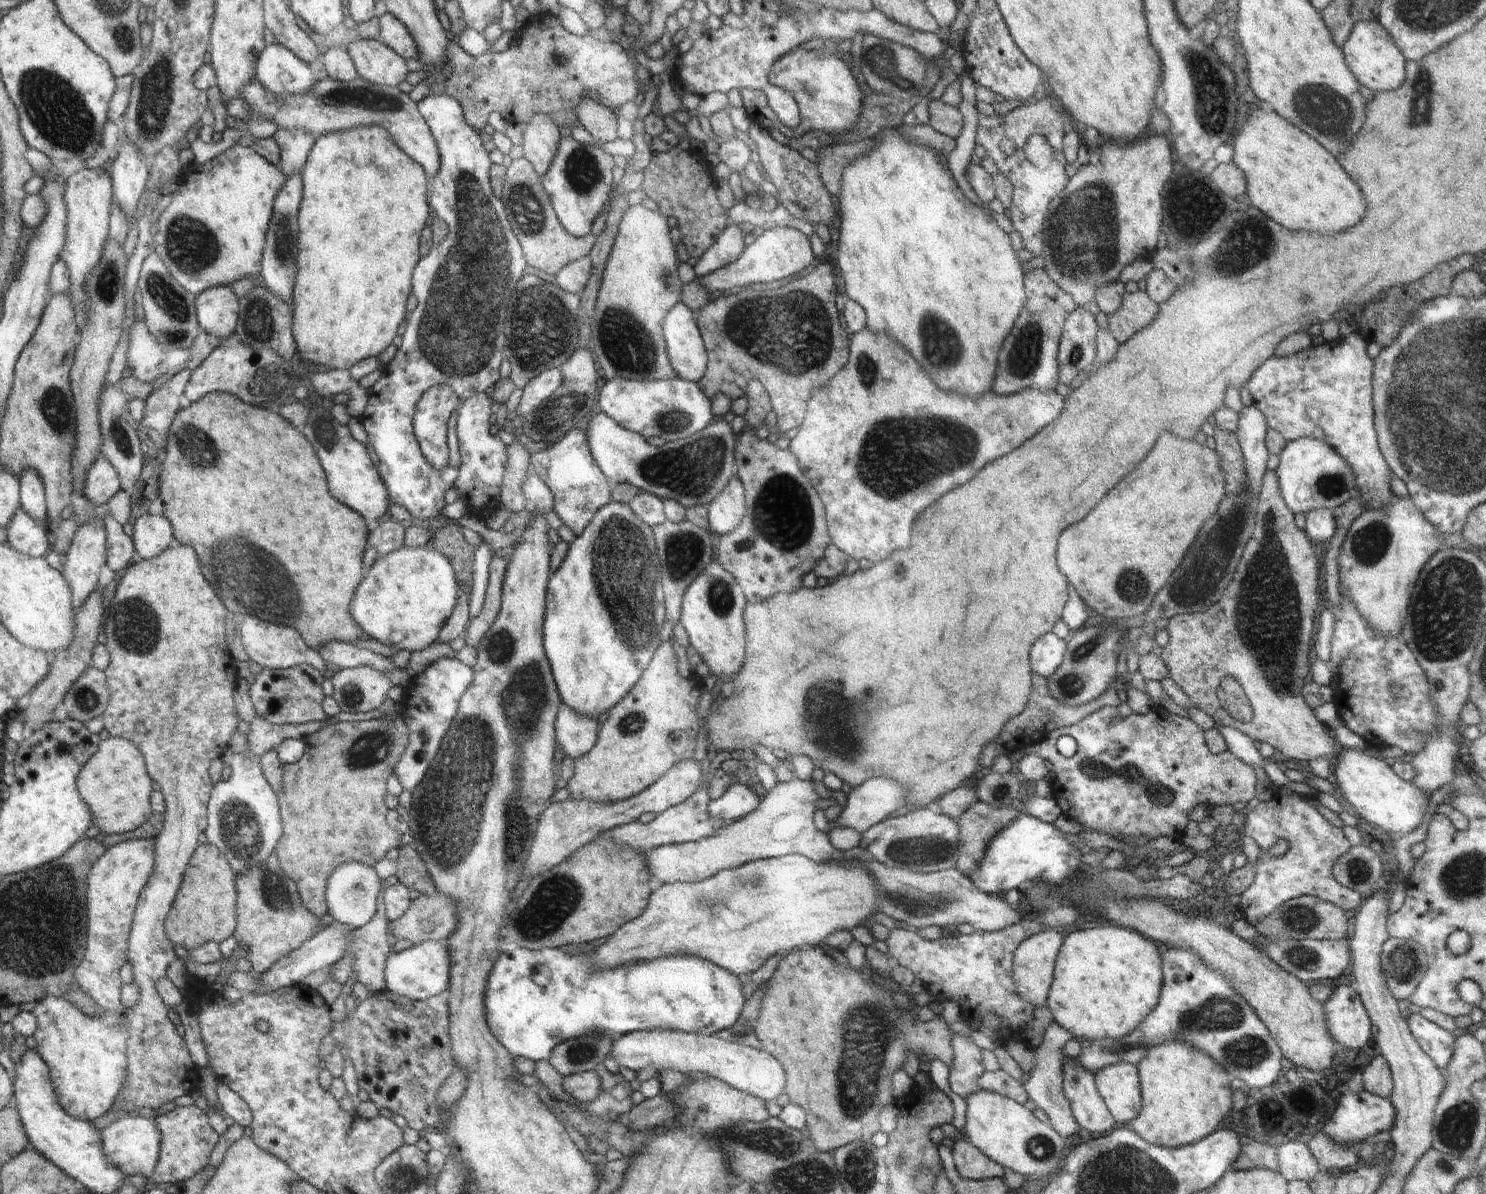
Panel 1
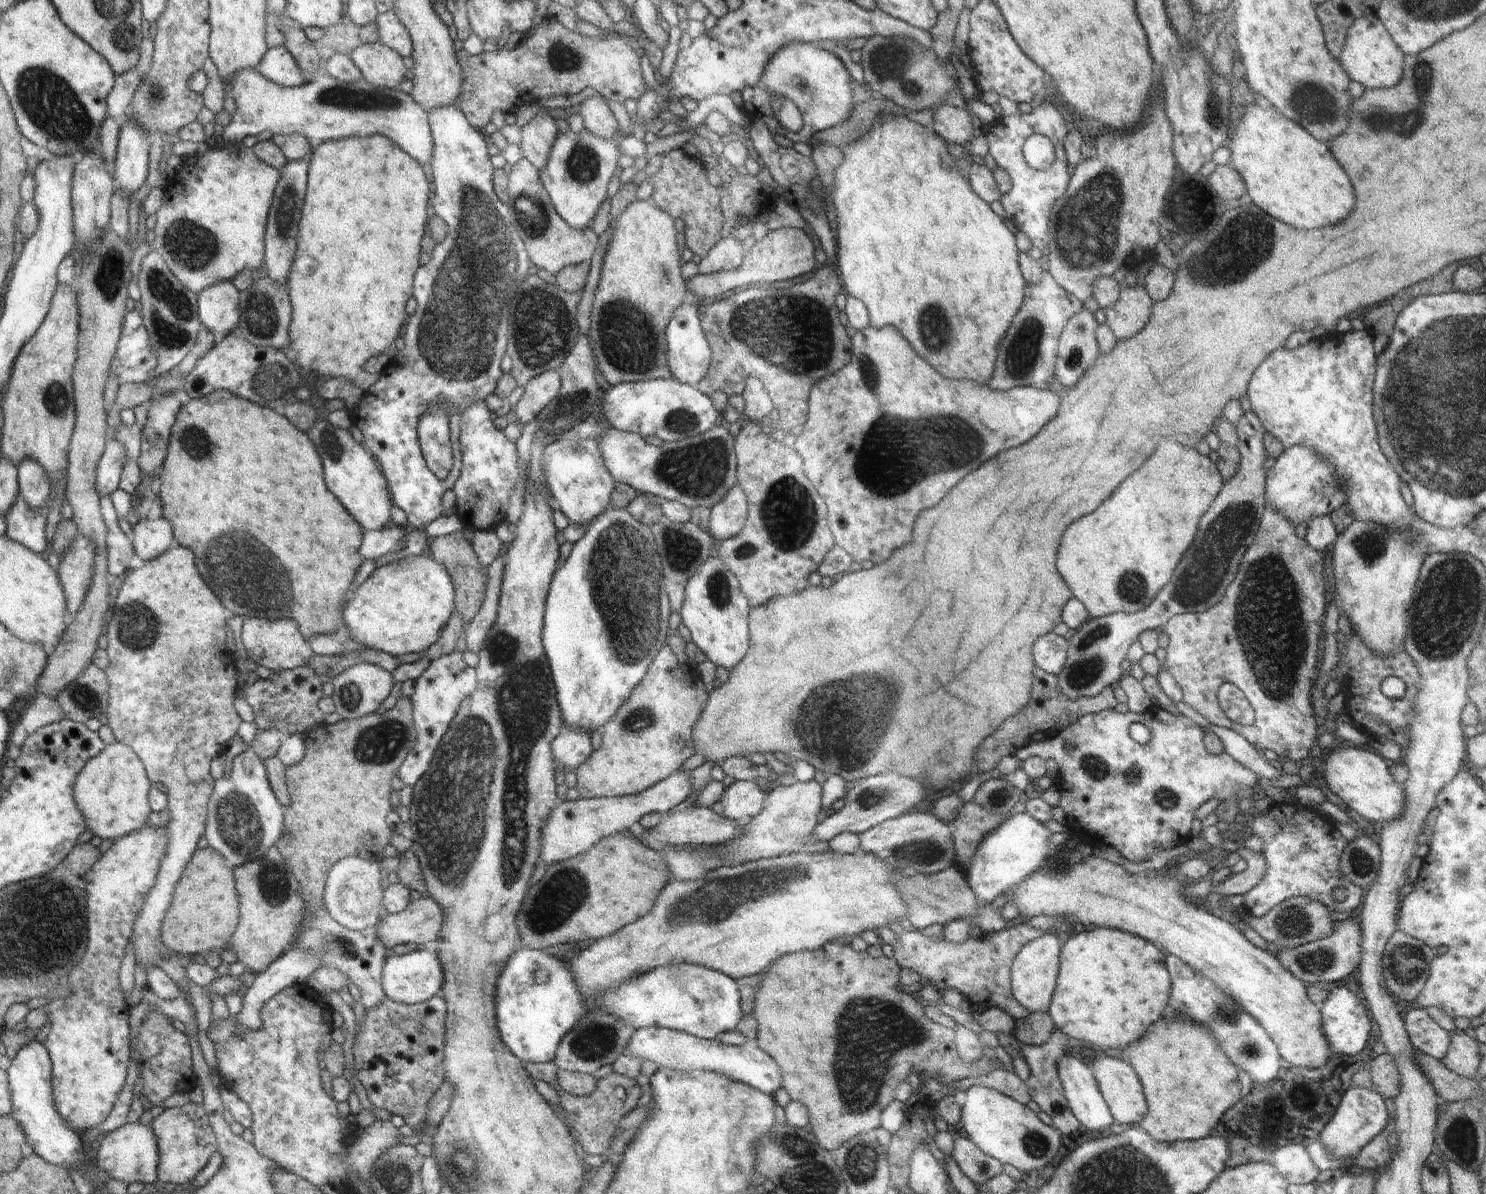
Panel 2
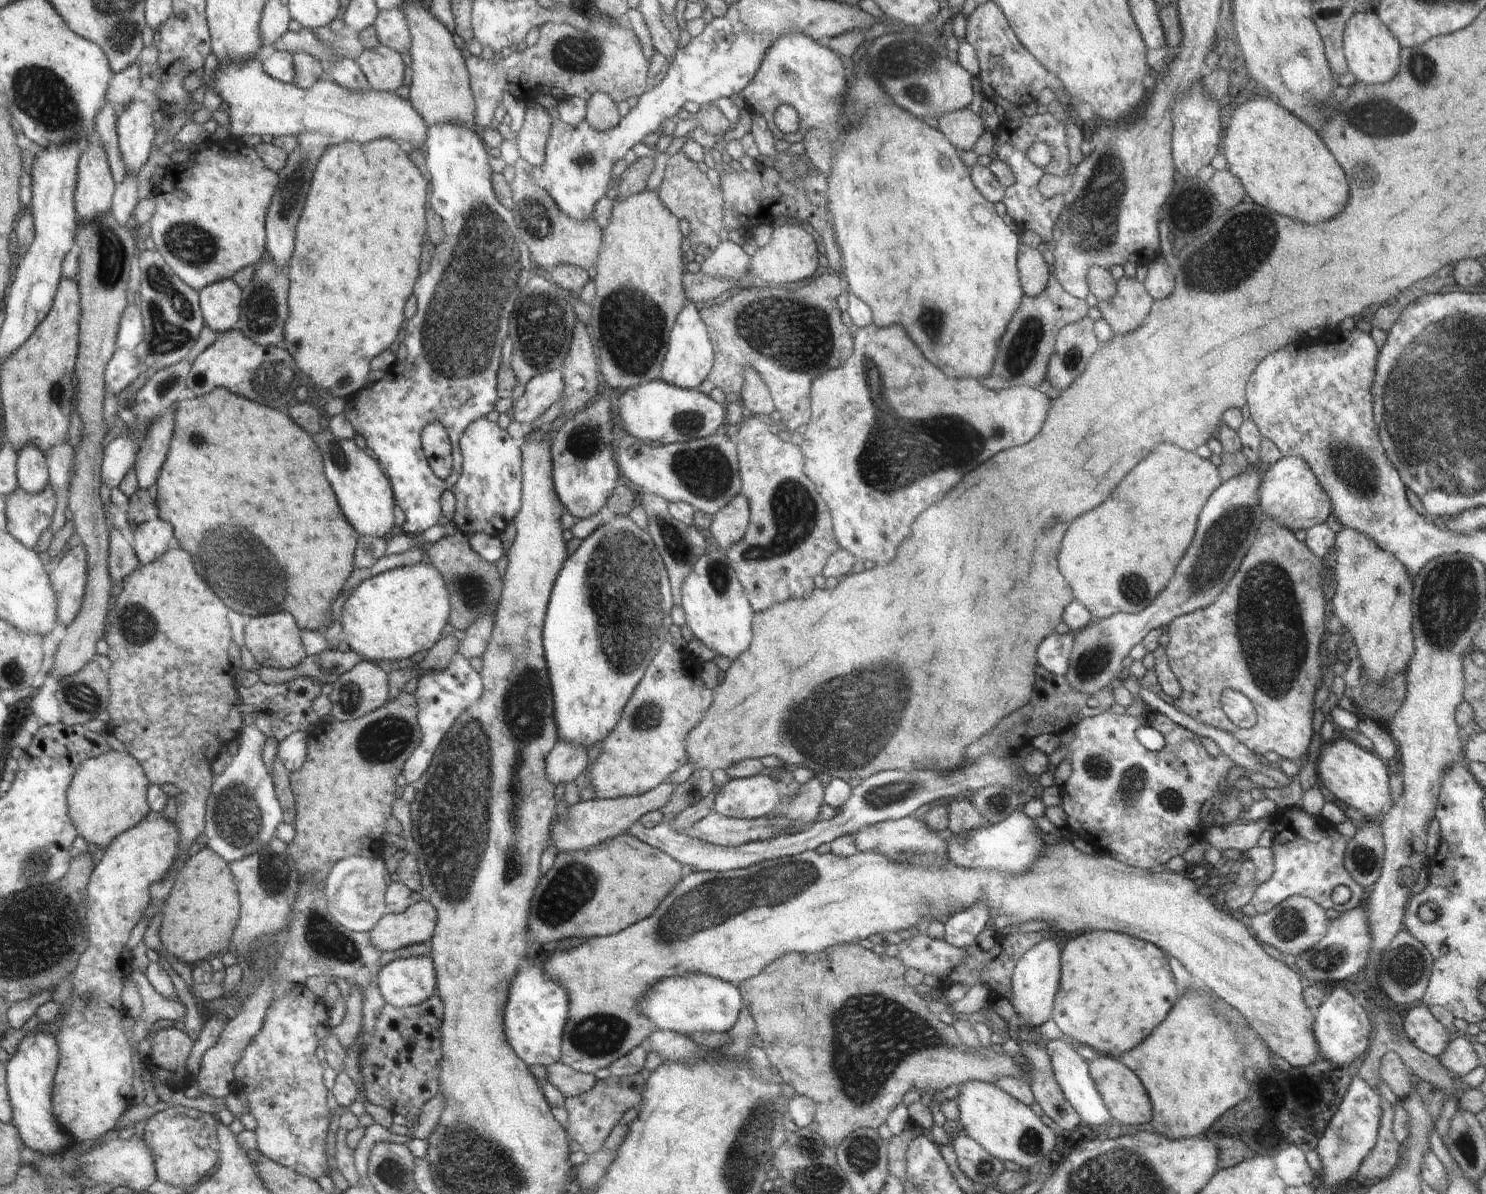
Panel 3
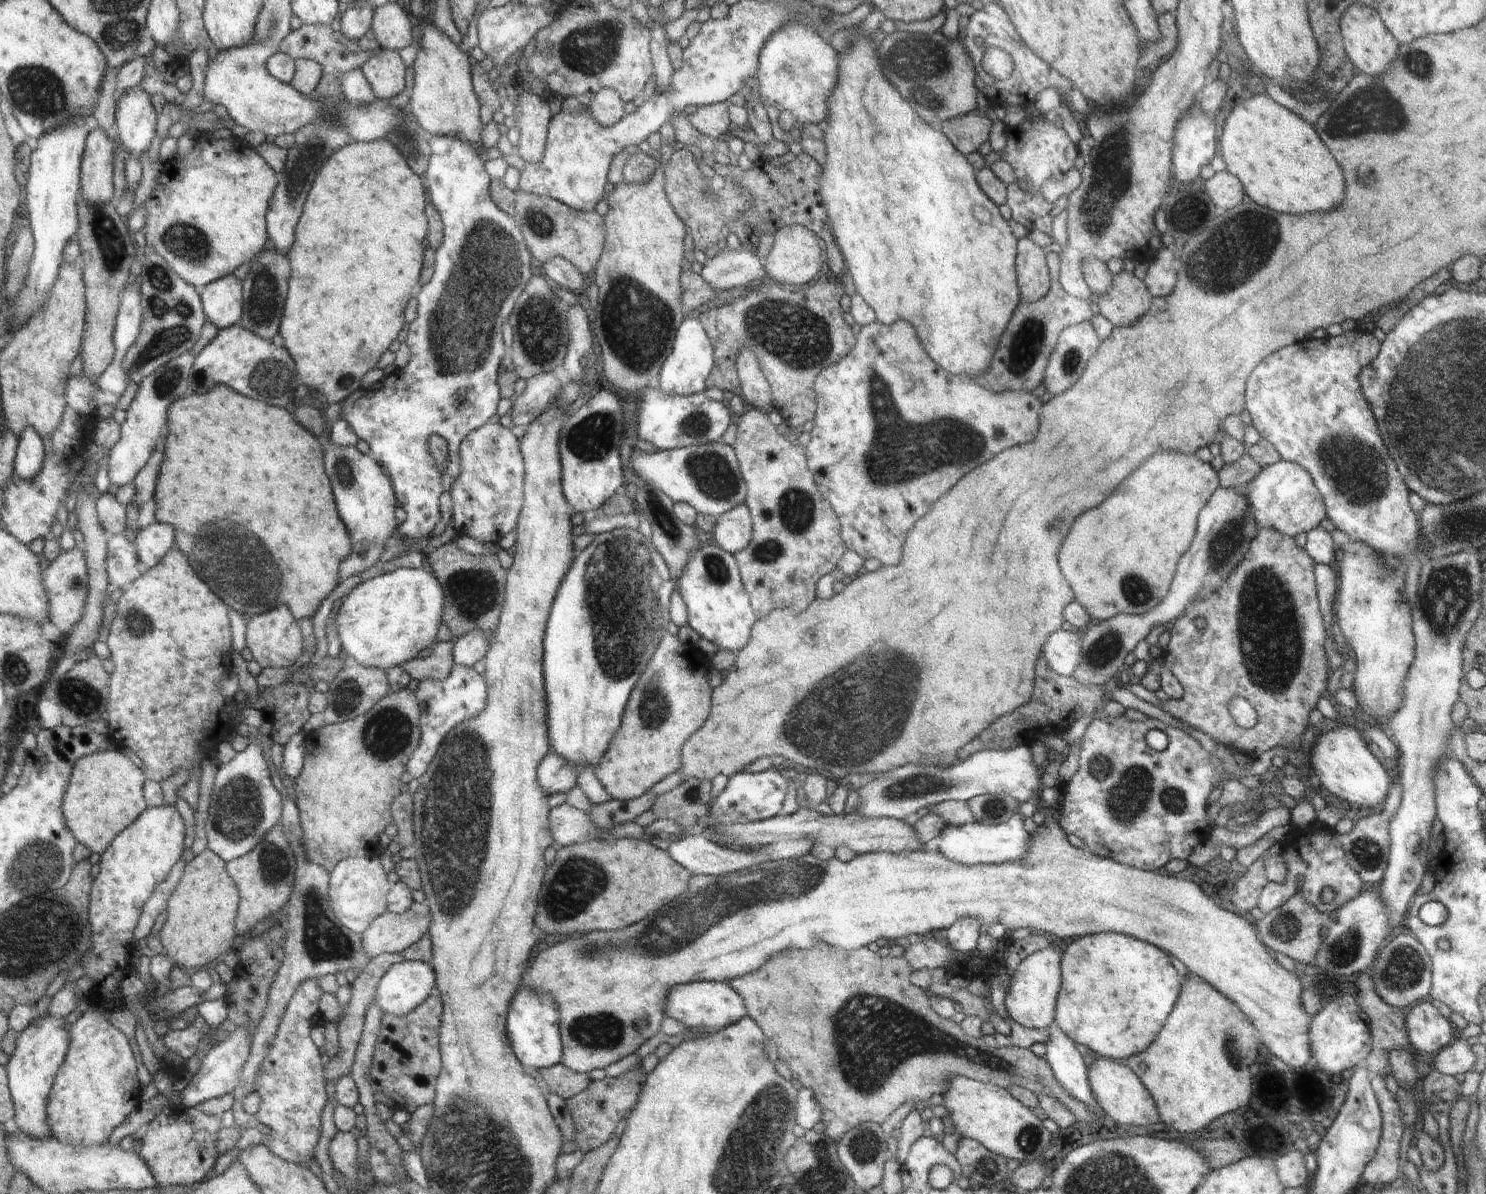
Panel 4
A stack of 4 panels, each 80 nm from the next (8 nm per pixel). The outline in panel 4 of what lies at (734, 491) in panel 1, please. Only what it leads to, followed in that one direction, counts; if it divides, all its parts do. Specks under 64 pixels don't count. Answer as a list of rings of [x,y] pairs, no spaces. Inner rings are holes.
[[[738,505],[717,517],[713,532],[714,542],[726,552],[734,554],[744,550],[753,535],[753,520],[747,505]]]

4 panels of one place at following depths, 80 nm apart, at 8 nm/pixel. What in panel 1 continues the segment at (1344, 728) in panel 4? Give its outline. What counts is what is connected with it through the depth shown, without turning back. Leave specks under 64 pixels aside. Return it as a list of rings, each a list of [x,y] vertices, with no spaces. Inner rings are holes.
[[[1345,748],[1344,753],[1335,758],[1332,771],[1334,776],[1336,776],[1338,796],[1341,796],[1343,799],[1346,798],[1354,812],[1358,812],[1366,822],[1380,826],[1390,836],[1407,835],[1422,822],[1430,797],[1420,791],[1419,788],[1416,788],[1413,782],[1400,778],[1380,755],[1368,756],[1368,754],[1364,753],[1364,749]]]

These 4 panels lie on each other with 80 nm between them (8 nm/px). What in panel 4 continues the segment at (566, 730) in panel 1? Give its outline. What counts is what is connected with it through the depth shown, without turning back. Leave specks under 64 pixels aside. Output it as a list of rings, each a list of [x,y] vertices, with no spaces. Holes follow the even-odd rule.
[[[552,750],[545,756],[538,768],[538,780],[541,787],[551,795],[572,790],[577,786],[577,777],[575,765],[567,761],[562,754]]]

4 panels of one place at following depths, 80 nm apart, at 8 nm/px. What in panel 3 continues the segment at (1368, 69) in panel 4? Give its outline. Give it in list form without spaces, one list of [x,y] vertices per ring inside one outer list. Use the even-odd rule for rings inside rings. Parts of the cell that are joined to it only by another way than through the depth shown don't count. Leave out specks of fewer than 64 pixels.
[[[1355,12],[1343,30],[1343,51],[1349,68],[1349,80],[1380,84],[1392,80],[1400,68],[1401,46],[1376,12]]]

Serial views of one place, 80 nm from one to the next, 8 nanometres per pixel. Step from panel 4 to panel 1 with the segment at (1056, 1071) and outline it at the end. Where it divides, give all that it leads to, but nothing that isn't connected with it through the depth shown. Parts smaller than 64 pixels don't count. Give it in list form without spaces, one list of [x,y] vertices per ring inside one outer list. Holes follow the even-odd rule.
[[[1073,1059],[1063,1063],[1063,1091],[1082,1129],[1102,1136],[1116,1128],[1113,1114],[1098,1092],[1095,1074]]]

